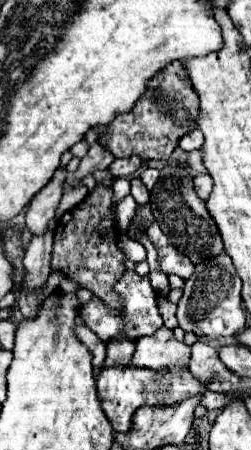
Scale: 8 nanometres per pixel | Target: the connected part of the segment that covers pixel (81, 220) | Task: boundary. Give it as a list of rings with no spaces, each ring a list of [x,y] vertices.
[[[139,156],[117,158],[107,170],[111,174],[111,184],[105,186],[97,182],[95,190],[87,194],[87,198],[63,214],[55,228],[55,244],[51,256],[51,270],[65,274],[77,288],[87,288],[97,296],[111,314],[119,314],[123,308],[123,300],[115,294],[115,282],[127,272],[125,254],[117,246],[119,244],[119,230],[115,222],[115,204],[113,204],[113,182],[123,176],[133,176],[141,168],[143,160]]]

